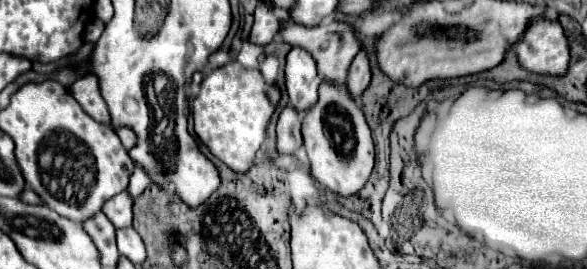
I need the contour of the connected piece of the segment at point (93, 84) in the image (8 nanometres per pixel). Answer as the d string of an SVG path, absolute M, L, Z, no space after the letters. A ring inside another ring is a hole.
M85 75L79 81L75 81L71 87L71 95L79 101L79 105L99 123L105 123L113 129L107 103L103 103L103 97L99 93L99 81L95 75Z

